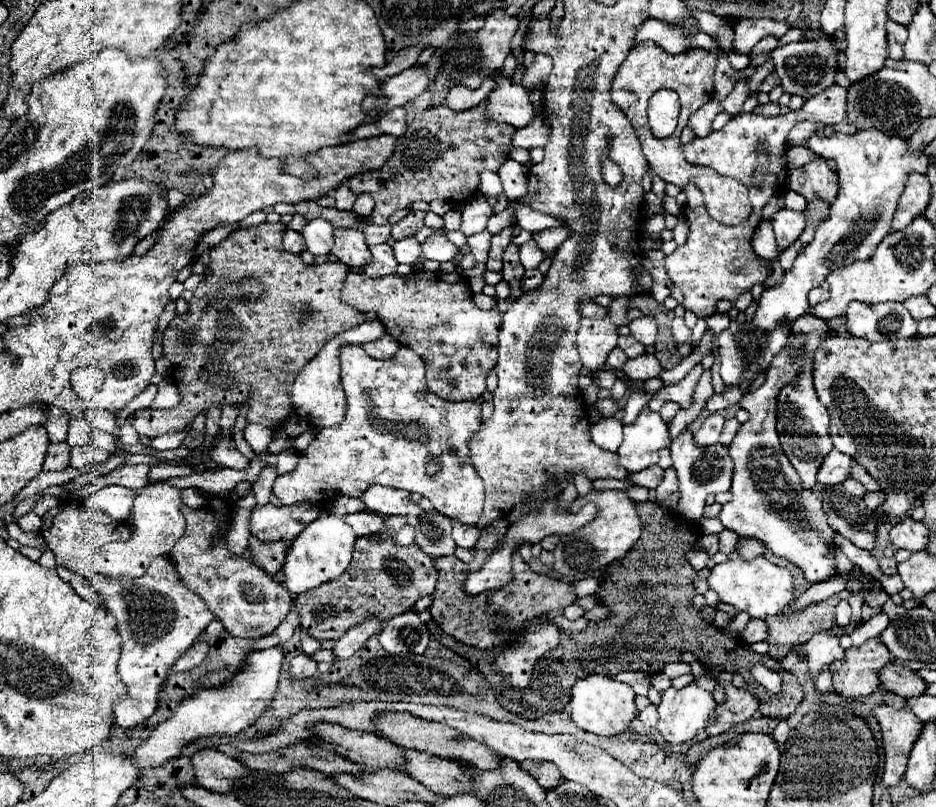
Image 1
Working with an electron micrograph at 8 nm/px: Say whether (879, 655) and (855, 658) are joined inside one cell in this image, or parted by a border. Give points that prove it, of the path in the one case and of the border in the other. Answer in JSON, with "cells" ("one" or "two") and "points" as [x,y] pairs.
{"cells":"one","points":[[867,654]]}

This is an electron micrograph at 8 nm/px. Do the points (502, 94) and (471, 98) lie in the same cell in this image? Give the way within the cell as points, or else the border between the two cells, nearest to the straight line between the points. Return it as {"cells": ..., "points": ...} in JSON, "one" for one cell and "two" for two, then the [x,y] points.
{"cells":"two","points":[[486,100],[486,98],[489,96],[490,90],[494,89],[493,76]]}

